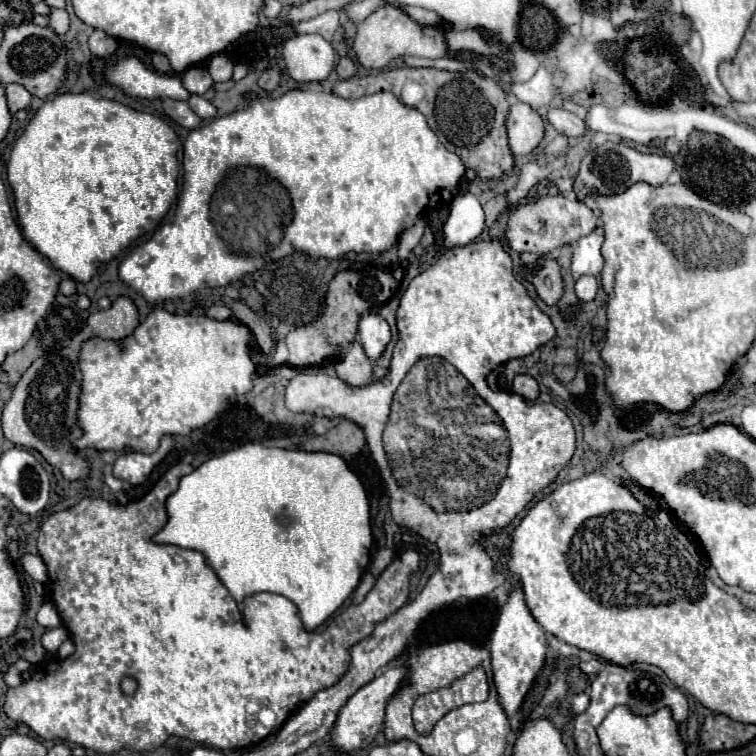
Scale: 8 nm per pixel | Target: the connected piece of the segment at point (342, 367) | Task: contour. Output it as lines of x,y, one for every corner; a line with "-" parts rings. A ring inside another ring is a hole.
354,340
348,348
340,348
340,360
336,374
350,386
364,386
372,382
372,360
364,354
364,348

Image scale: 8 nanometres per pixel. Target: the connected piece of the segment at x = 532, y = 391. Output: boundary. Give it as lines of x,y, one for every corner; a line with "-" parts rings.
520,374
520,376
514,378
512,390
514,390
516,394
520,394
522,398
526,398
526,400
536,400
536,398
540,396
538,382
536,382
532,376
526,376
526,374

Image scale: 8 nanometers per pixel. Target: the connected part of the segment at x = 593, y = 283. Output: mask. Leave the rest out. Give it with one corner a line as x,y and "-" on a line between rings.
582,276
576,280
576,294
580,300
588,302
588,300
594,300
598,292
598,280
594,280
594,276

